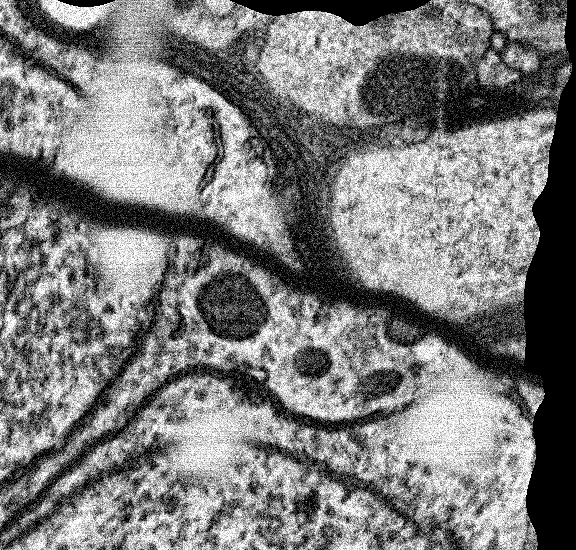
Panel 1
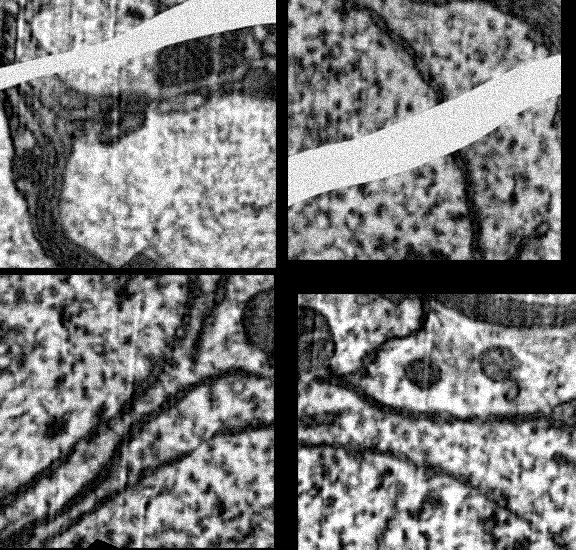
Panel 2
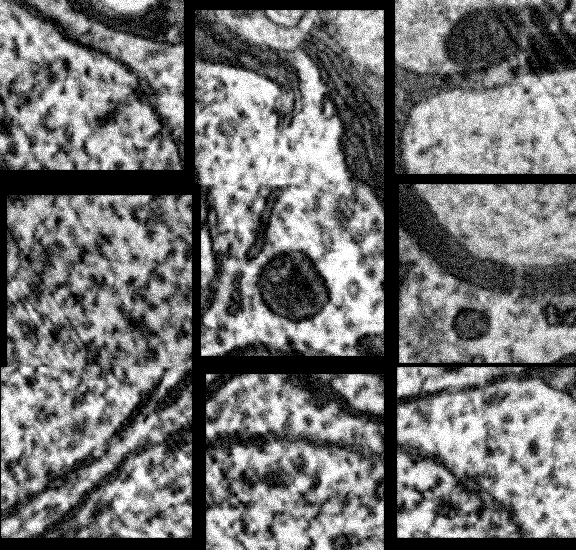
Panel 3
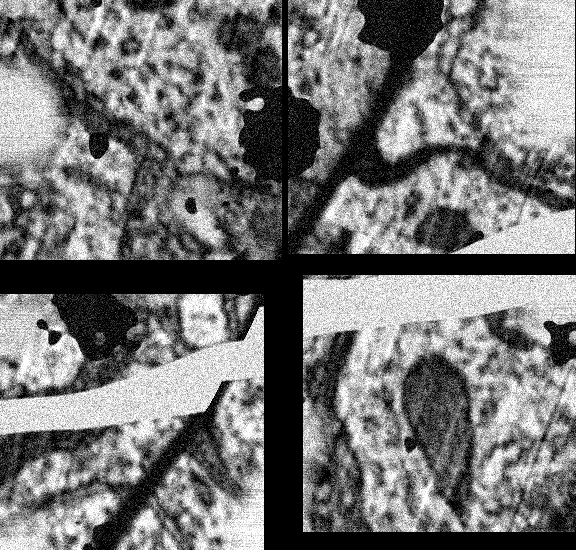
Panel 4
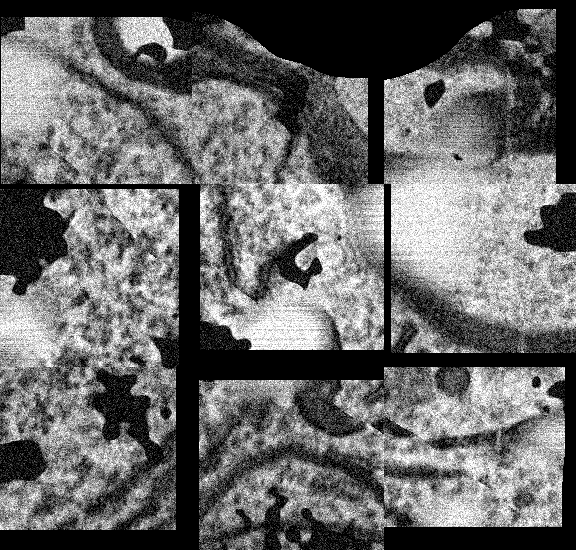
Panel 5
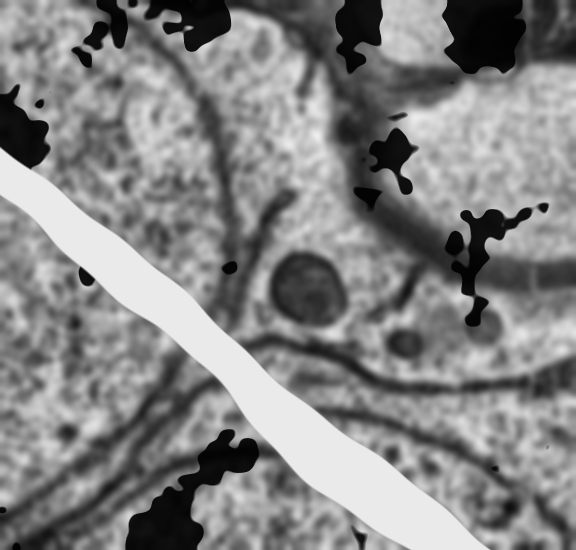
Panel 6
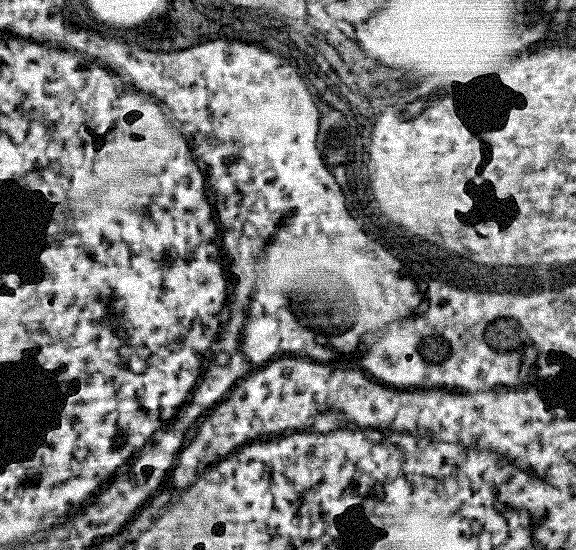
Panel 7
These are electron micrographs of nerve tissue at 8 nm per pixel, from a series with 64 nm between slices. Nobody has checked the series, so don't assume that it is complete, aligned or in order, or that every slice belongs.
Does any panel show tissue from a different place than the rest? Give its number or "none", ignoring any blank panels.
4

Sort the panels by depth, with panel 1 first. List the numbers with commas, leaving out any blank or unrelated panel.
1, 3, 5, 6, 2, 7

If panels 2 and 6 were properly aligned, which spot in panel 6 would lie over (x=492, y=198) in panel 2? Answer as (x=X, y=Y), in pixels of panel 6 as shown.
(x=236, y=164)

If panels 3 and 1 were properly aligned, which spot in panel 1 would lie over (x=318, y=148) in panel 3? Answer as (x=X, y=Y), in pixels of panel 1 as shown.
(x=242, y=194)

